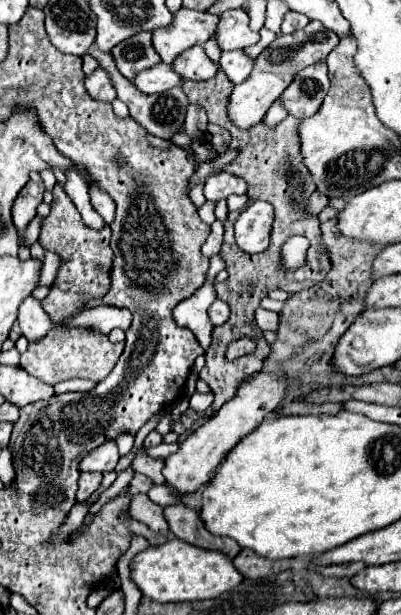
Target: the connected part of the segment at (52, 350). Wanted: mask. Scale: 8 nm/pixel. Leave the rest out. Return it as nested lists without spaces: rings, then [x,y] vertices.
[[[55,328],[45,338],[29,344],[27,352],[21,354],[21,368],[27,370],[31,376],[55,386],[57,382],[69,378],[89,378],[93,382],[101,382],[111,368],[117,364],[123,342],[111,344],[107,336],[99,336],[99,332],[79,332],[79,330],[63,330]]]

